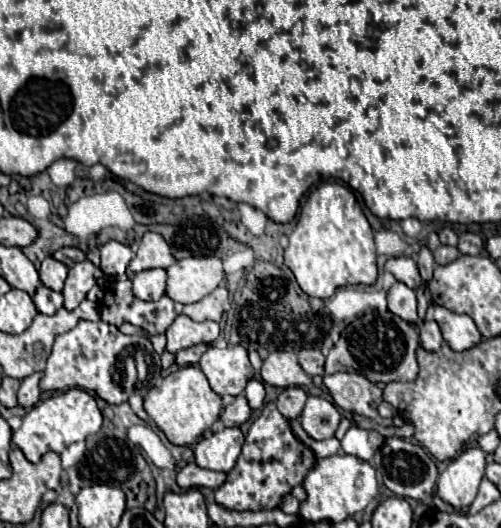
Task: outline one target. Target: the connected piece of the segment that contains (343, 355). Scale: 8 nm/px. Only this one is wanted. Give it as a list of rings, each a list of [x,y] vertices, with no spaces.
[[[372,310],[362,318],[354,320],[344,328],[340,340],[334,344],[326,358],[326,374],[336,372],[356,372],[366,376],[372,382],[412,382],[418,376],[418,362],[416,350],[420,346],[418,332],[412,324],[404,322],[402,318],[394,316],[392,312],[380,314]]]

